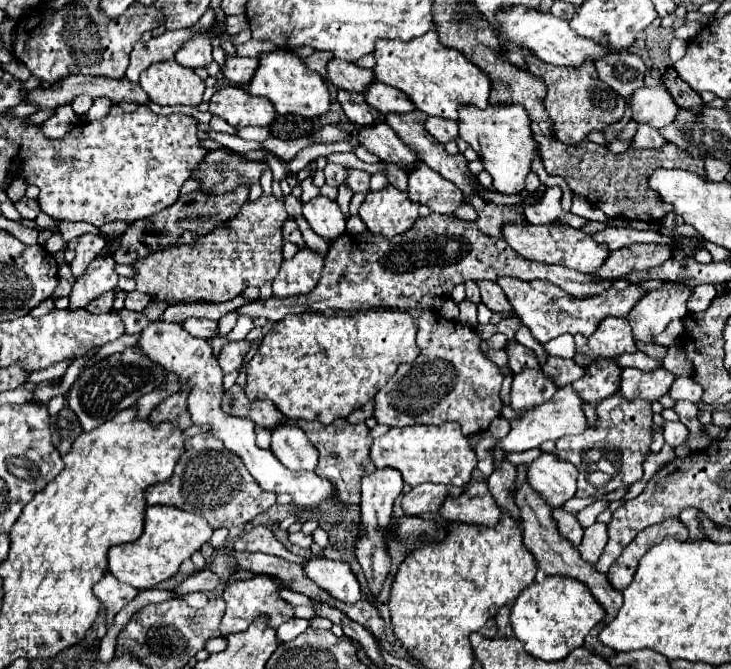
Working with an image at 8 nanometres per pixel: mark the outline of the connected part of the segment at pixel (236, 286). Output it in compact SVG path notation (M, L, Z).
M273 193L261 195L255 201L247 199L233 219L229 219L227 223L219 223L211 233L199 237L191 245L165 247L135 261L133 269L137 271L135 275L137 291L151 295L153 301L167 301L169 305L175 305L175 303L223 303L241 295L243 289L249 285L261 287L275 279L275 273L279 273L279 265L283 263L281 227L285 219L287 211L283 207L283 199L275 197Z

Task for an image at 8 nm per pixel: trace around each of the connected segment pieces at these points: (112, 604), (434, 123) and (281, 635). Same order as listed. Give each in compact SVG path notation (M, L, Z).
M105 573L103 579L99 583L95 583L93 587L93 593L95 597L101 601L101 605L105 607L105 613L107 615L107 625L110 627L113 623L113 619L139 591L127 583L121 583L117 581L111 573Z
M429 117L425 121L425 129L439 141L439 143L447 143L451 139L457 137L457 123L449 121L449 119L441 119L441 117Z
M291 619L291 621L283 623L281 627L277 627L277 641L287 643L287 641L295 639L297 635L301 635L307 627L309 627L307 619Z

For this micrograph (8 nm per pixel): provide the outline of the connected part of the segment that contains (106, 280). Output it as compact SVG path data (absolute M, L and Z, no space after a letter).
M99 257L91 261L87 271L75 281L69 295L69 309L85 309L95 297L117 287L117 275L113 271L113 257Z

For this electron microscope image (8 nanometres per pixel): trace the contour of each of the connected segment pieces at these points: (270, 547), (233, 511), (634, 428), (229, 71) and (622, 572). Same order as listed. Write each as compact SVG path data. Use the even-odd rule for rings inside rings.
M257 525L253 527L249 533L245 533L241 539L235 541L233 545L235 551L259 551L259 553L269 553L269 555L277 555L289 561L295 561L299 565L305 565L305 557L297 557L291 551L287 551L287 547L273 535L271 529Z
M199 433L187 439L185 445L187 449L179 459L173 477L167 483L157 483L147 489L145 497L149 505L171 505L203 515L213 529L219 529L245 525L275 503L277 495L263 491L243 461L235 457L235 453L227 451L223 441L211 437L211 433Z
M619 393L603 399L597 405L597 423L595 427L587 427L587 431L579 437L563 437L557 441L545 441L543 445L539 445L539 449L543 453L553 453L559 459L567 459L573 465L577 465L579 469L579 489L577 489L577 497L599 497L601 493L611 493L617 491L619 487L631 485L635 481L641 481L643 477L643 461L649 453L649 443L651 443L651 423L653 423L653 411L651 411L651 403L645 399L625 399ZM591 445L601 445L605 451L607 461L611 461L611 465L615 467L615 475L605 483L605 485L591 485L585 473L585 451Z
M227 57L227 65L225 65L223 75L237 85L247 85L251 81L251 77L255 75L255 69L257 69L257 59Z
M669 519L657 525L651 525L643 529L621 553L621 557L611 565L607 571L607 579L611 579L611 585L615 585L617 591L623 591L635 575L635 569L639 565L639 559L657 543L663 541L663 537L675 537L677 541L687 539L687 527L679 519Z

